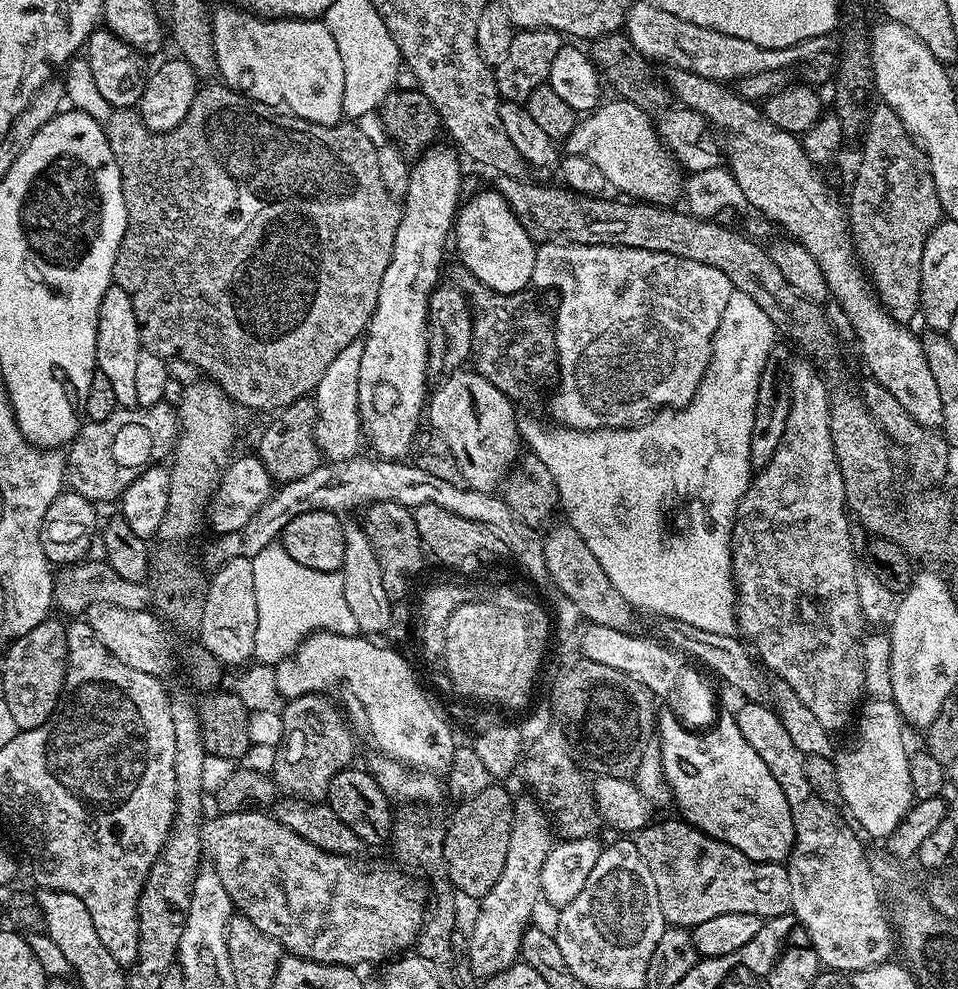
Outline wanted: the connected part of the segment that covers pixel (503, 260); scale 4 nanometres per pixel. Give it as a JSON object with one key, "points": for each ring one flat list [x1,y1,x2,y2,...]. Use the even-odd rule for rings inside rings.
{"points":[[495,190,480,192,469,200,467,197,461,203,454,225,454,248,455,244,456,252,464,263,463,271,469,276,478,278,478,282,485,284,490,290,511,296,523,293,523,288,532,284,534,258,538,245,532,241,530,234,526,234,526,230,518,222,514,210,508,205,502,193]]}

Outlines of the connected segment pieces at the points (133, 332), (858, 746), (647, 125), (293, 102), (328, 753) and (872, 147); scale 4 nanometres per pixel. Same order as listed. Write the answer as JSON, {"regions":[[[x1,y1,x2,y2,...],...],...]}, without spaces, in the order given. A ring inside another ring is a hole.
{"regions":[[[111,287,102,294,102,306,98,306,98,334,96,335,96,367,114,386,114,398,117,405,124,410,137,407,136,387,134,383,138,354,142,350,138,318,134,318,134,306,126,290]],[[890,698,865,699,859,705,859,712,860,721,856,724,856,737,852,745,841,752,839,749,834,756,840,797,843,807,848,807,847,815,861,829,864,827,872,836,888,838,914,804,908,766,910,752,904,749,905,729,902,727,900,711]],[[612,98,609,104,604,102,593,108,583,118,577,119,562,148,569,156,590,158,590,162,606,174,608,185,613,189,616,187,620,191,617,193,633,201,672,206,677,203,676,199,681,199,686,183,682,169,676,163,676,157,661,142,649,113,634,106,634,102]],[[229,6,229,8,220,8,211,13,212,37,214,38,214,54,216,55,216,71,219,79,227,87,239,92,241,96,248,97,253,105,260,106,265,104,266,107,272,108,275,104,285,104,287,111,293,116,309,120,315,124,339,124,345,119,342,110,342,86,344,85,344,75,342,74,342,54,338,54,338,45,334,42,334,34,324,25,323,19,314,20,293,20,291,18,265,18,256,15,255,12,247,11,243,8]],[[308,692,283,705,284,736,276,749,276,761,270,775,285,797,323,801,334,774,353,763,356,744,339,712,328,700,331,699,327,695]],[[883,102,877,103,877,108,867,113,866,131,864,136,864,153,860,156,860,165,856,168,856,181,852,184,852,205,847,205,848,222,852,230,852,245,856,248,856,257,860,259,860,267,868,274,868,281,876,290,876,296,880,299,880,304,887,310,890,315,900,324,907,325,908,320,912,320,921,311,920,306,920,287,922,286,922,250,926,246,926,238,936,229,937,224,942,219,942,211,938,198,938,191,935,190,934,178,928,168,928,160,924,156,923,150,915,143,911,134,906,130,906,126,902,124,902,119,891,109,891,106]]]}

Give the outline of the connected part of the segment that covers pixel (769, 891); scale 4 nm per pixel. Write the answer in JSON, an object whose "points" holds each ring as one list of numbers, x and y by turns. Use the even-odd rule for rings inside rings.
{"points":[[657,819,634,836,638,854,642,854,642,862,650,869,650,878,654,878,665,925,691,930,702,922,710,922,710,918,718,918,718,914,758,914,765,918,789,915,792,907,790,878,784,864,767,864,746,858,742,850,734,850,734,846,715,840,683,819,675,819]]}

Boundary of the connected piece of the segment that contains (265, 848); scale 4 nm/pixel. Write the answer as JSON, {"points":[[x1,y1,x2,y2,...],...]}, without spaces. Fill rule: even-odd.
{"points":[[264,810,258,812,221,812,213,815,213,817,213,820,212,817,205,819,204,826,200,829,200,847,203,855,207,859,208,856,212,859,212,864,210,864,211,871,216,872,222,882,222,886,226,886,226,894,230,894,233,909,243,916,245,920,254,922,254,926,258,926,258,930,262,930,262,934,277,940,285,953,301,956,314,962,322,962,323,964,361,966,360,964,376,964,379,960,384,960,383,962,391,961,393,958,407,953,415,945,416,935,420,933,420,927,424,925,426,919,424,888,418,881,411,880,408,876,403,876,403,874,408,874,401,871,399,867,393,866,391,863,389,863,390,865,376,864,369,872,363,872,355,864,357,862,355,859,347,856,338,856,335,852,327,852,310,842,306,842,306,838,294,834,294,830,282,826,280,820]]}

